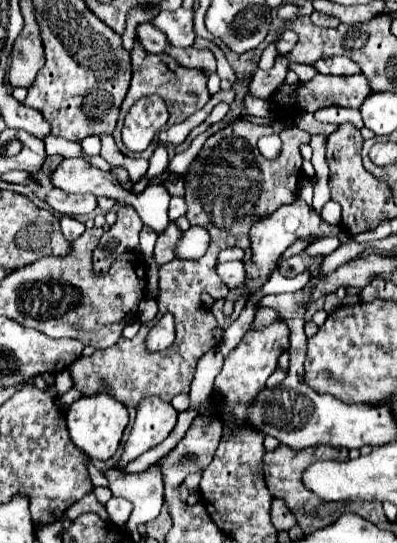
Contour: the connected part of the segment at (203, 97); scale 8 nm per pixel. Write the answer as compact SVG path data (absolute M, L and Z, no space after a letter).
M136 42L136 54L132 58L132 82L130 82L130 90L120 106L120 116L118 116L118 124L116 124L116 130L114 130L114 140L116 140L116 146L122 154L126 156L132 156L132 158L150 158L150 154L154 152L154 148L148 148L146 152L142 154L132 154L124 144L122 144L122 138L120 138L120 128L124 124L124 118L130 104L134 104L134 100L140 100L142 96L150 96L150 94L156 94L156 96L162 96L162 100L166 102L168 106L168 112L170 112L170 120L168 120L168 126L174 126L178 122L184 122L190 114L198 112L208 100L210 100L210 94L208 94L208 88L206 88L206 76L200 72L200 70L188 70L184 66L180 66L174 58L166 56L164 54L148 54L148 52L142 52L142 46Z

